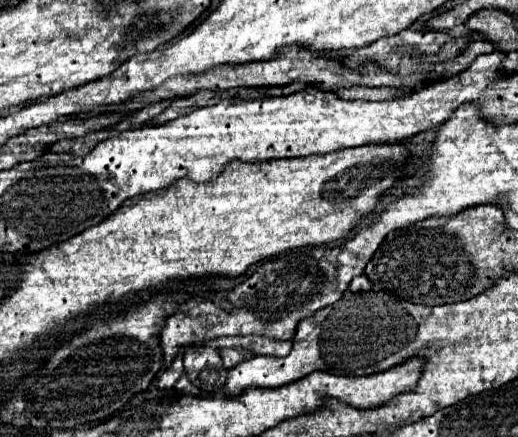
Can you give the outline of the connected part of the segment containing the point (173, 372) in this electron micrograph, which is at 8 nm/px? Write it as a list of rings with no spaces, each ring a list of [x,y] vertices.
[[[184,347],[179,350],[176,358],[169,368],[167,368],[158,379],[158,387],[160,389],[171,389],[176,381],[184,374],[183,368]]]

